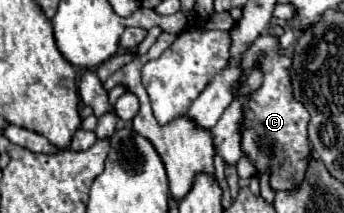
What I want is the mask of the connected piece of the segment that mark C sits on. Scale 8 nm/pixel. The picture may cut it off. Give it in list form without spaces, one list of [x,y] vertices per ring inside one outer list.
[[[262,32],[258,40],[254,40],[246,52],[242,54],[242,76],[238,78],[238,84],[234,84],[234,96],[238,96],[240,88],[246,82],[246,76],[254,70],[262,70],[262,84],[254,92],[248,94],[244,104],[244,116],[240,124],[240,148],[242,154],[254,164],[256,174],[268,174],[270,188],[274,192],[282,190],[294,190],[298,184],[302,184],[306,176],[306,168],[312,156],[312,148],[308,142],[308,120],[310,114],[306,112],[304,104],[294,100],[292,84],[290,84],[290,64],[292,56],[280,52],[280,42],[274,34]]]

